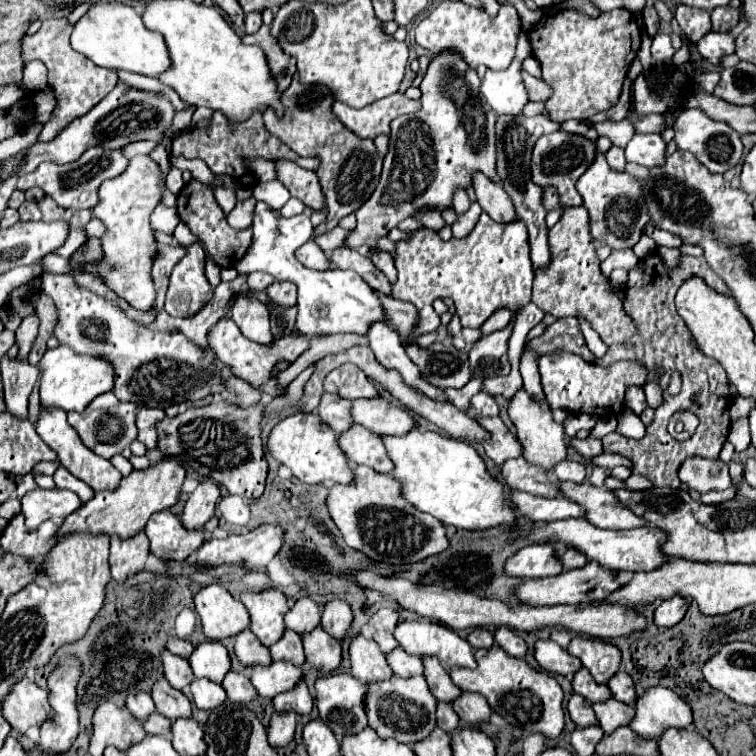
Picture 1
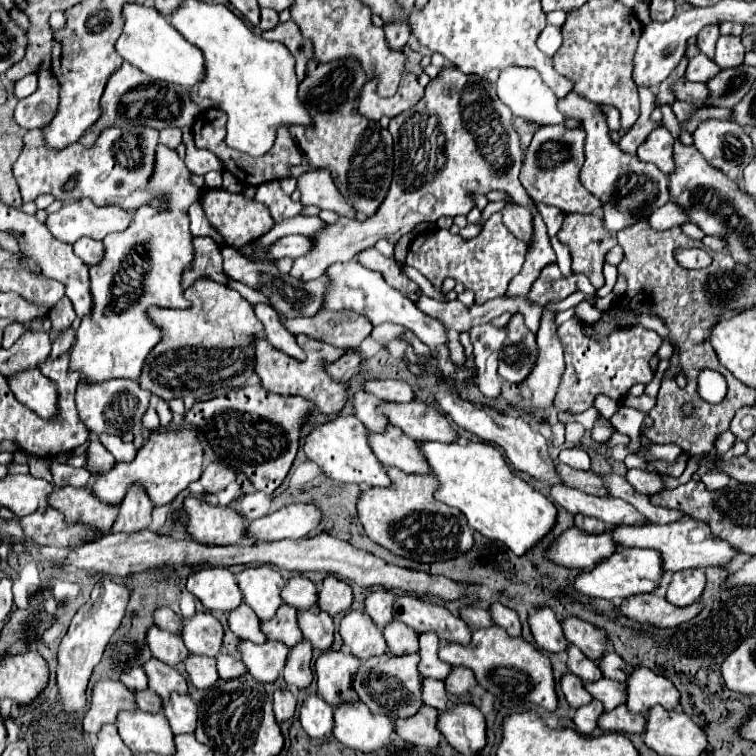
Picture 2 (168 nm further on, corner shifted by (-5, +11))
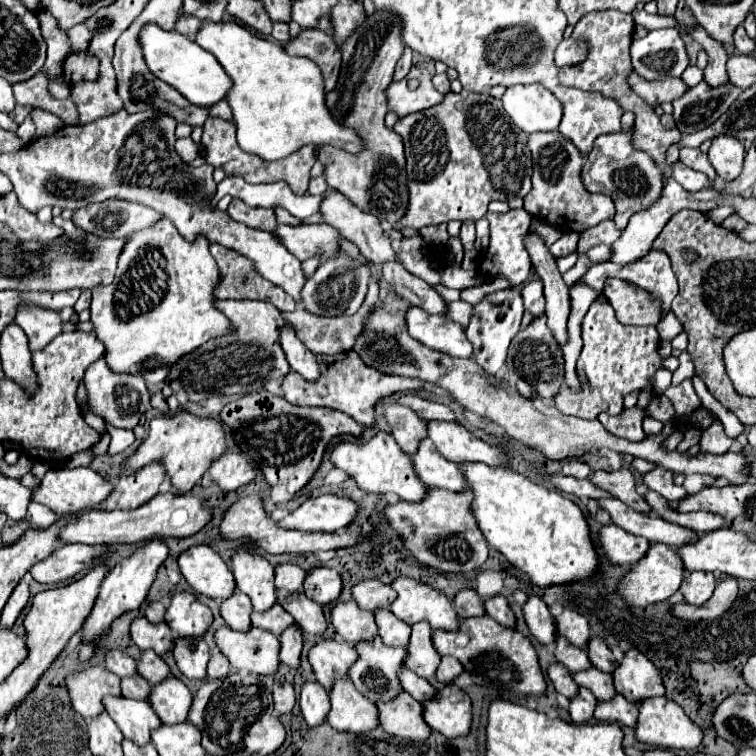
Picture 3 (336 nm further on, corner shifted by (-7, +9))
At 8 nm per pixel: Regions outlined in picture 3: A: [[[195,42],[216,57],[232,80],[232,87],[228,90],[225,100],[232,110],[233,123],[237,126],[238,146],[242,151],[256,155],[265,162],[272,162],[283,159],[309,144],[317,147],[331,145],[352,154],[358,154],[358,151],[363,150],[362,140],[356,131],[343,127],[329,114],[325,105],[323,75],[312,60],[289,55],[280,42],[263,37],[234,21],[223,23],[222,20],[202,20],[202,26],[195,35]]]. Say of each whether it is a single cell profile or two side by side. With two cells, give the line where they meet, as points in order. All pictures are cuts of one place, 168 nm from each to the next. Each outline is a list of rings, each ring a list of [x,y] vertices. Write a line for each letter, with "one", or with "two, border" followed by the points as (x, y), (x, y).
A: one

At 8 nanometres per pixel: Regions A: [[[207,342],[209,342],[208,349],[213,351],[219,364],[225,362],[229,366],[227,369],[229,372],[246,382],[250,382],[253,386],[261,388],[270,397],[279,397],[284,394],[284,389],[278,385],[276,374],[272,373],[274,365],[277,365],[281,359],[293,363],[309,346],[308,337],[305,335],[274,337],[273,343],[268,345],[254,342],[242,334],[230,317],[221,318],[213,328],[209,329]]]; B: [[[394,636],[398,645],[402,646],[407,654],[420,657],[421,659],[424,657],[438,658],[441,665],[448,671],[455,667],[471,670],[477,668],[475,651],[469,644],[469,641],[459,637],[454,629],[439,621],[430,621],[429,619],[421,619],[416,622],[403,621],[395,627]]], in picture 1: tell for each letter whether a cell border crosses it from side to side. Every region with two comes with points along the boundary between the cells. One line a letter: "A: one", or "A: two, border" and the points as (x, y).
A: one
B: one

